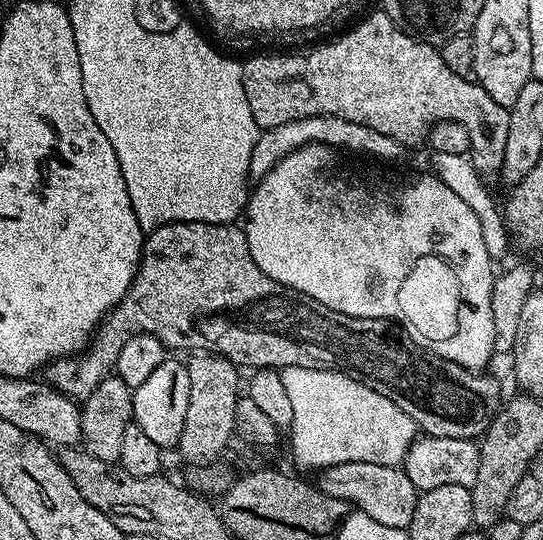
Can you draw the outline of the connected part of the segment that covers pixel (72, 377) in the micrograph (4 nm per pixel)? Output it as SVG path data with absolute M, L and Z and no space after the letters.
M179 222L160 224L152 229L144 237L141 261L127 294L123 294L121 301L97 325L88 347L80 354L52 361L44 369L44 379L50 389L84 402L91 390L95 390L95 386L99 386L99 382L114 371L123 342L139 334L159 338L166 350L193 348L189 350L204 350L226 356L242 369L280 370L299 366L342 372L391 398L391 402L395 402L395 406L399 406L399 410L416 422L418 429L427 436L464 440L480 437L496 416L503 400L496 378L488 376L488 371L459 366L447 358L439 358L434 352L411 342L411 338L390 321L339 314L339 310L331 310L331 306L323 306L323 302L315 302L315 298L307 298L301 292L275 282L275 278L267 278L267 274L255 266L244 231L236 223Z

